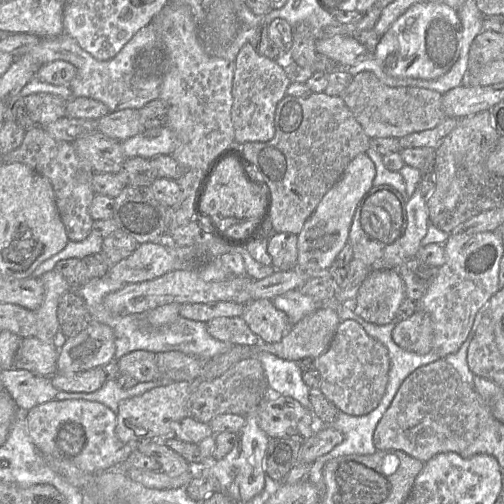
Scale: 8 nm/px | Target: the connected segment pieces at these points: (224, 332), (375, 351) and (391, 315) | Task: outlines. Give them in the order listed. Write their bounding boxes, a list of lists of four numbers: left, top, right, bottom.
[[206,316,260,346],[315,320,390,416],[351,269,405,325]]

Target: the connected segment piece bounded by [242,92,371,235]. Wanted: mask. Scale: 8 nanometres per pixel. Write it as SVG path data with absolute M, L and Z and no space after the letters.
M324 92L307 97L286 95L275 111L275 135L266 142L249 141L242 144L244 156L261 172L272 194L269 208L275 232L289 232L298 235L305 221L314 212L324 195L340 179L347 165L360 153L370 148L371 138L364 132L341 96L330 96Z

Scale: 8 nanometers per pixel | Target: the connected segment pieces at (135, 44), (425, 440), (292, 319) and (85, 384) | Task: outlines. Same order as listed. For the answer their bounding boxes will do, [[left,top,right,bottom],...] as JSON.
[[28,25,168,112],[373,359,492,463],[272,289,330,327],[50,367,106,393]]

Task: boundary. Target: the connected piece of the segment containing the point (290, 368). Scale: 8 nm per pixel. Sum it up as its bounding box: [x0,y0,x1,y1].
[254,351,311,411]

